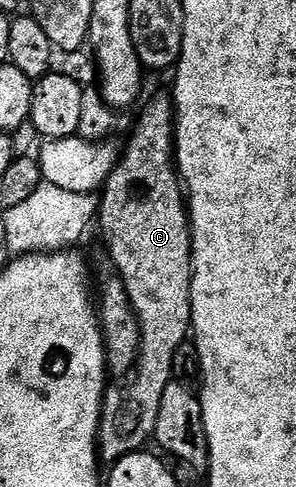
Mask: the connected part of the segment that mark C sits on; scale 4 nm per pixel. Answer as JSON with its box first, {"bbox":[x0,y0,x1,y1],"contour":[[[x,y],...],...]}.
{"bbox":[97,93,192,464],"contour":[[[170,93],[159,94],[156,98],[151,98],[147,102],[147,107],[139,114],[139,119],[135,122],[135,131],[131,134],[131,139],[127,142],[127,147],[122,147],[119,163],[113,168],[106,186],[101,191],[99,200],[99,213],[97,215],[97,226],[103,229],[103,238],[107,241],[107,250],[111,253],[111,258],[115,261],[114,269],[123,277],[123,283],[127,289],[127,295],[131,301],[131,307],[135,310],[139,318],[139,327],[143,333],[143,348],[139,354],[139,361],[133,373],[126,379],[124,386],[112,385],[103,395],[103,415],[99,421],[99,457],[104,463],[114,464],[125,456],[142,451],[143,446],[155,437],[157,428],[157,412],[161,408],[161,396],[165,388],[172,382],[173,356],[177,348],[181,348],[188,341],[192,333],[191,328],[191,216],[187,213],[187,200],[185,197],[185,187],[180,179],[178,169],[175,164],[175,107]]]}

